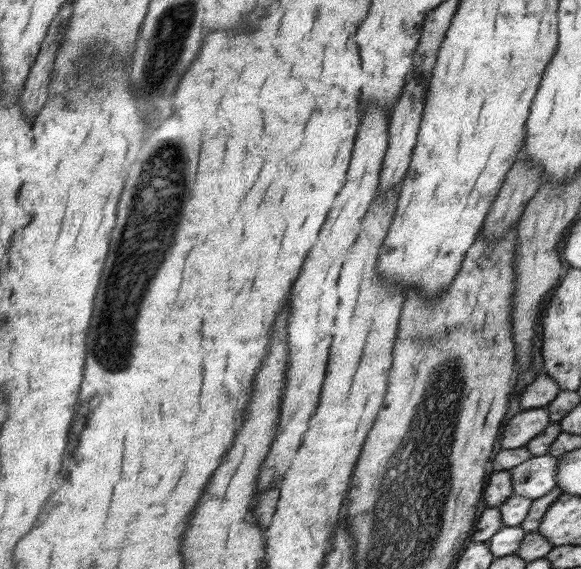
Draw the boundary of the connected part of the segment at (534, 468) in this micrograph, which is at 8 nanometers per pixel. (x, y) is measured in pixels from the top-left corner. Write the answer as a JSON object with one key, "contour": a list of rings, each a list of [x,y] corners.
{"contour":[[[549,454],[531,456],[531,459],[508,470],[514,493],[536,500],[555,489],[557,460]]]}

